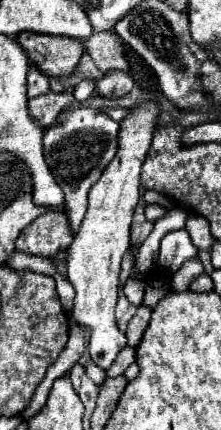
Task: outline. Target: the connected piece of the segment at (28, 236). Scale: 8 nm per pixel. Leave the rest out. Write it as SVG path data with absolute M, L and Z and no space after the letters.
M44 212L32 224L28 224L28 228L24 228L24 232L18 236L16 250L42 256L46 260L54 260L60 252L68 250L70 244L72 244L72 234L68 232L68 220L64 220L64 214L56 216L56 212Z

